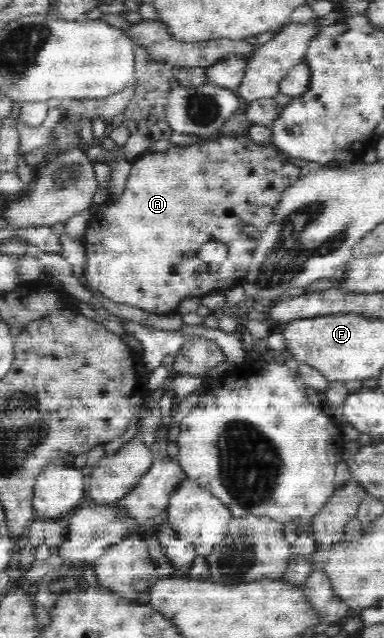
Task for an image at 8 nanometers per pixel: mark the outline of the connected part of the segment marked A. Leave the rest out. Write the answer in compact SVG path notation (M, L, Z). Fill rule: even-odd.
M248 133L245 136L225 136L220 134L214 141L204 141L203 143L188 146L172 144L163 152L148 151L137 160L131 161L131 170L127 177L124 194L120 196L120 200L118 202L109 200L99 211L92 212L88 221L83 241L86 247L86 278L89 280L89 286L99 290L104 297L112 300L112 302L129 304L152 314L174 313L185 298L202 297L209 293L224 293L228 292L230 288L234 288L234 286L242 286L249 273L250 265L253 264L257 246L260 244L261 234L274 222L274 217L285 190L299 178L300 169L298 166L288 164L289 158L285 151L277 147L276 142L273 142L270 146L262 146L252 141ZM242 223L254 224L258 228L258 236L256 238L246 238L246 235L238 230L238 226ZM207 242L224 244L228 249L228 258L226 258L226 262L220 264L220 268L216 272L206 272L206 274L202 274L202 278L198 278L198 260L200 260L198 252Z

